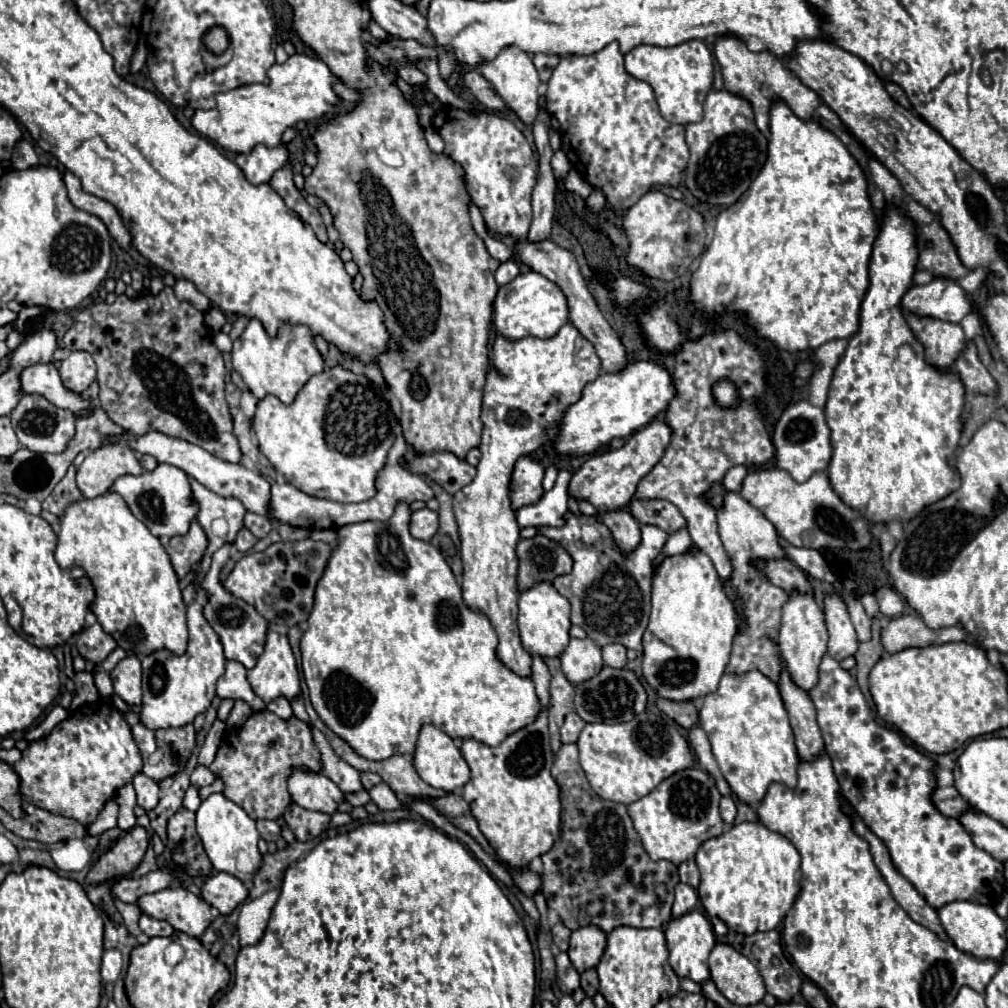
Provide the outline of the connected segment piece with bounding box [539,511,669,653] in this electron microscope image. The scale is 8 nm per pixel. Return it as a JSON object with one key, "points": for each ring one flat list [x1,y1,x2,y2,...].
{"points":[[565,513,563,527,539,527,539,533,561,543,573,557,573,571,553,581,553,587,571,603,571,623,585,629,587,637,599,647,609,643,621,643,627,649,643,651,643,631,647,629,647,615,651,611,651,577,653,559,661,553,667,543,667,533,655,525,641,525,641,543,631,551,623,553,611,531,601,525,601,541,587,545,581,539,581,525,589,519,587,515]]}

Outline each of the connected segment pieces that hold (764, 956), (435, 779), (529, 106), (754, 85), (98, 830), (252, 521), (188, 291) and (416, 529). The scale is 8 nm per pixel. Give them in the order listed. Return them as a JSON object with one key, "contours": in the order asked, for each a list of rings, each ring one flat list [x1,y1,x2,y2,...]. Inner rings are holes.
{"contours":[[[777,931,737,935,733,947,755,963,765,981,767,993,777,1001,791,1001,801,993,801,975,785,957]],[[435,725,421,727,413,767,419,777,435,789,457,791,469,781,467,761,461,757,453,739]],[[505,47,491,63,483,63,479,67,481,75,491,81,491,85,497,89,497,93,503,97,507,107,519,115,523,123,533,123,539,111,539,75,535,71,535,65,531,57,525,51,519,51,519,47]],[[721,35,717,37,713,53,723,69,725,89,737,97,747,99,753,105,755,125,765,137,769,135,769,107,773,101,785,101,791,111,801,119,809,119,813,115,813,109,819,105,819,95,807,85,803,85,799,77,795,77,775,55,771,55,771,51,753,53,747,49,743,39,735,35]],[[109,801,103,811,99,813,99,817,95,819,95,823,91,823,87,827,87,835,93,835,93,837,99,837,103,835,105,831,109,829,115,829,117,827,117,815,119,815,119,805,115,801]],[[247,513,245,515,245,527,257,537,257,539,263,539,271,533,271,521,265,517,265,515,255,515,255,513]],[[177,279,175,285,173,285,173,291,179,299,183,301,189,301,191,305,195,305,199,311,207,311,211,307,211,301,187,279]],[[421,509,421,511,415,511,411,515,411,535,421,539,421,541,429,541,439,529,439,515,437,511,431,511,431,509]]]}

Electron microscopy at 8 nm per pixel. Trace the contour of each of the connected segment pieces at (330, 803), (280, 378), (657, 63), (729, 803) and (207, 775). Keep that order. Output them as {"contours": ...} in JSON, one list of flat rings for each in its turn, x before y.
{"contours":[[[303,767,291,769,287,777,287,789,297,805,329,815,335,813,339,801,343,801,341,789,331,779]],[[251,319,239,339,233,343,233,369,241,373,245,385,257,399,267,393,279,397,283,403,291,403,299,389,325,367,325,357,317,351,313,331,307,325,283,323,275,337,269,337,259,319]],[[685,41,675,47,657,47,657,45,639,45,625,55,625,69,635,79,649,83,655,91,661,115,669,123,697,123,703,119,703,101,713,85,715,61,713,53,703,41]],[[723,797,721,799,721,817,725,823,733,823,735,817,737,817,737,807,735,807,735,801,731,797]],[[197,765,197,769,195,769,193,775,191,775,191,785,195,785,195,787,207,787,207,785,211,785,213,781,215,781,215,775,213,775,211,769,205,767,205,765]]]}

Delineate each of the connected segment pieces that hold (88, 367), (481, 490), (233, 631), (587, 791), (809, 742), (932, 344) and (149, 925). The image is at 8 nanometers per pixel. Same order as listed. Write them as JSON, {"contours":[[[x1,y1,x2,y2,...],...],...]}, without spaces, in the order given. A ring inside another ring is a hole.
{"contours":[[[71,351,59,363,59,375,67,389,75,393,83,393,95,381,97,367,87,351]],[[565,323,555,337,551,339,537,339,537,337,525,337,521,341,509,343,503,337,497,337,491,349,491,363,493,369,487,373,485,383,485,399,483,399,483,439,481,439,481,459,477,465,477,475,471,481,471,485,465,485,461,491,453,495,453,513,459,525,461,535,461,559,463,559,463,601,483,611,493,629,499,635,499,647,497,655,499,659,521,675,531,675,531,657,523,649,519,641,519,629,517,629,517,555,515,545,519,541,519,525,515,519,515,509,511,507,509,487,511,487,511,475,513,467,519,457,531,455,533,451,541,449,543,445,551,443,555,439,555,431,559,431,559,419,563,419,563,411,571,407,571,403,579,401,579,395,583,393,583,387,599,377,601,363,595,355,595,347,579,335,579,329,573,323]],[[223,545,215,555,213,555,213,563,209,573,203,579,203,587,209,591,209,601,205,607,205,617,211,623,211,627,215,629,215,633,221,637,221,643,225,647,225,657,237,663,243,663,247,669,255,667,255,659,263,653,265,647,265,639,267,639,267,631,269,631,269,623,255,611,255,607,251,607,249,603,243,603,243,599,237,599,235,595,231,595,221,579,219,573,223,569,223,565,229,559,229,549,231,545]],[[561,745,555,755,555,763,551,769,553,779,561,789,561,835,555,841,553,849,547,851,543,859,543,895,547,899,547,907,555,909,565,923,567,929,575,931,579,927,595,925,603,933,613,931,615,927,663,927,673,919,673,889,679,883,677,865,671,861,651,861,643,843,633,829,627,807,621,803,601,799,591,785,587,783,583,769,579,765,577,745]],[[781,659,781,675,779,689,785,703,785,709,791,719,791,729,795,733,795,743,801,759,815,759,823,751,821,731,815,719,815,705,811,703,807,691,803,691,789,675,785,659]],[[905,313,909,329,925,347,925,359,935,367,951,367,957,355,965,347,965,335,961,325,941,319,923,319,919,315]],[[141,915,139,927,141,927,141,931,143,931,145,935,149,935,149,937,171,937,173,931,175,931,167,921,151,919,149,915]]]}

